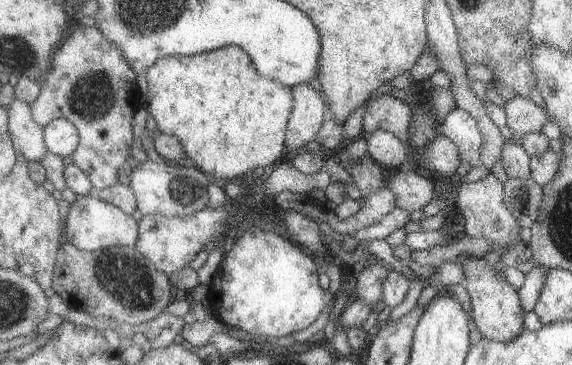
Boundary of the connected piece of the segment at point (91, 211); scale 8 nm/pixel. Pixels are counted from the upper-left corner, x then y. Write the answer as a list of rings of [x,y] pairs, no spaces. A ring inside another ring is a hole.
[[[96,193],[84,195],[70,206],[67,221],[64,224],[68,242],[86,251],[97,251],[103,248],[134,247],[140,236],[140,220],[125,213],[118,205],[102,200]]]

